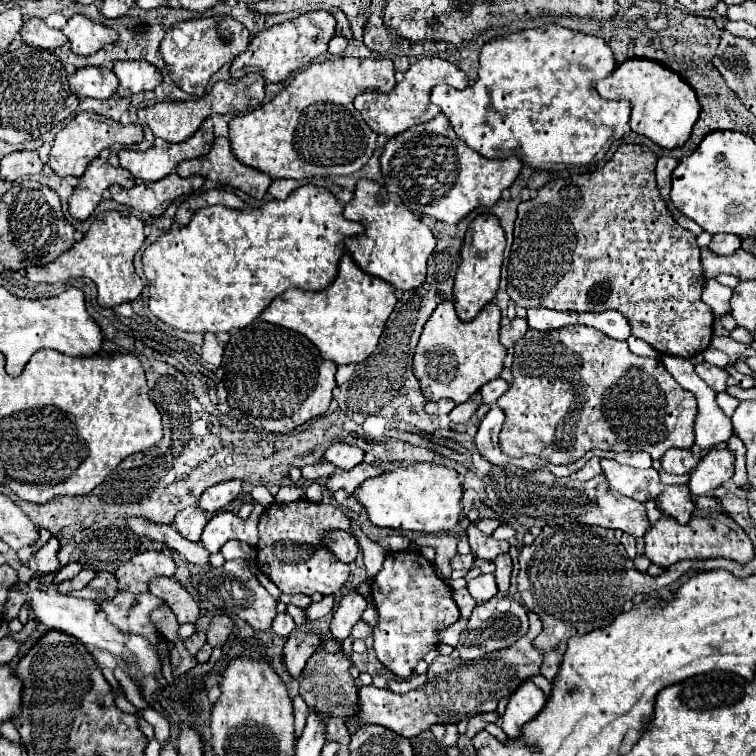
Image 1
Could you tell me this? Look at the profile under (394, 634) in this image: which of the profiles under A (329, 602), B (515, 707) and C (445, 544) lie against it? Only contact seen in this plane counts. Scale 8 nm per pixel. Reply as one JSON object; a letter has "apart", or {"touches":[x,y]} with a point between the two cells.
{"A":"apart","B":"apart","C":{"touches":[437,573]}}

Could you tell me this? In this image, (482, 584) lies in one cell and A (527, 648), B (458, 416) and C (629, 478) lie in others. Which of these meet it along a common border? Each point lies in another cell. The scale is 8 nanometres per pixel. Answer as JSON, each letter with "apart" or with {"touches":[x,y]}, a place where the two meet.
{"A":"apart","B":"apart","C":"apart"}

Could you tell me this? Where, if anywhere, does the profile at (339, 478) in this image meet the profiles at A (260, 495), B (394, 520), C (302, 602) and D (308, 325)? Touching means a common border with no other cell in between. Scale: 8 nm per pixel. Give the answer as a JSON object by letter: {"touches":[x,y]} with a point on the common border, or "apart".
{"A":"apart","B":{"touches":[367,478]},"C":"apart","D":"apart"}

